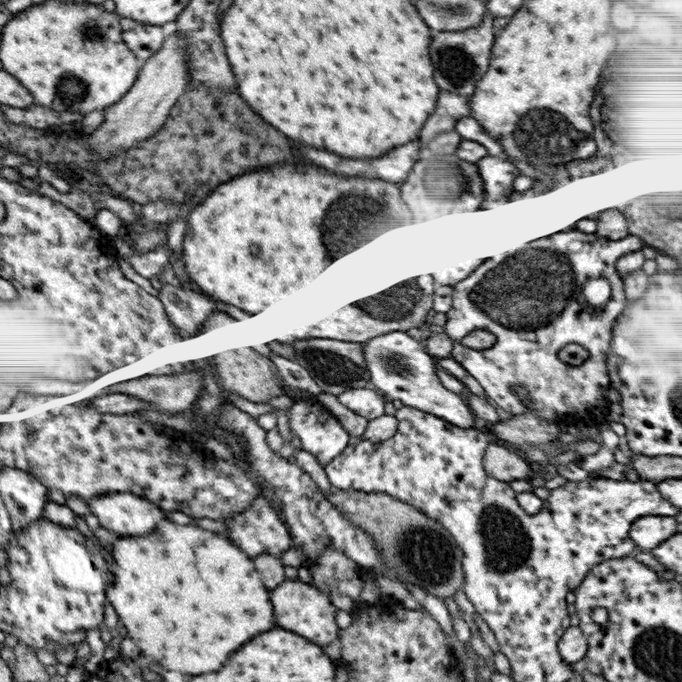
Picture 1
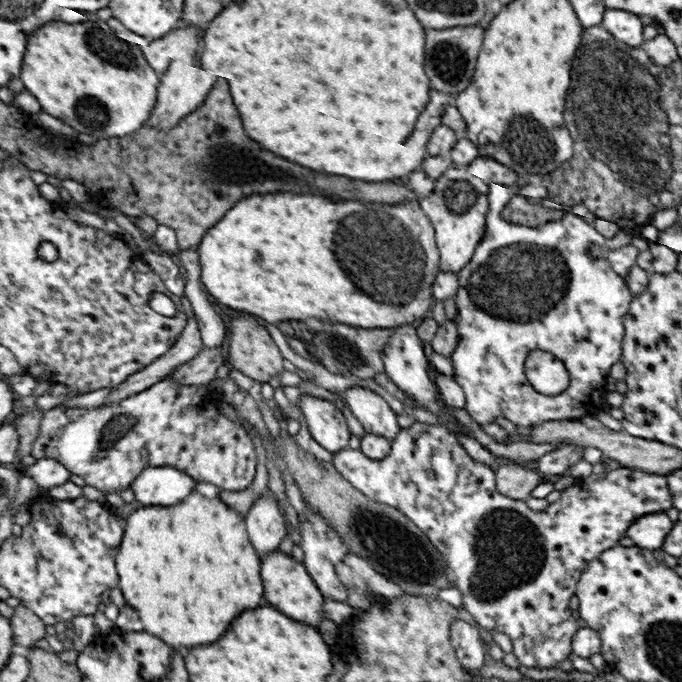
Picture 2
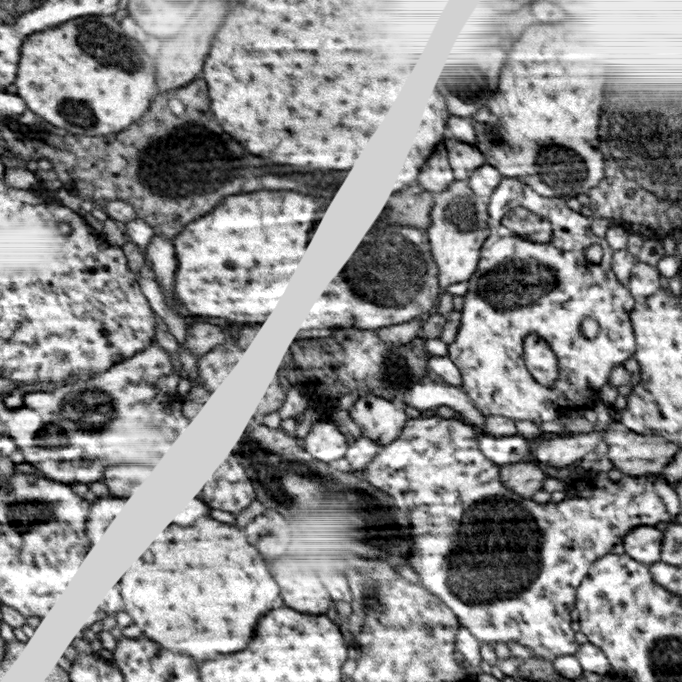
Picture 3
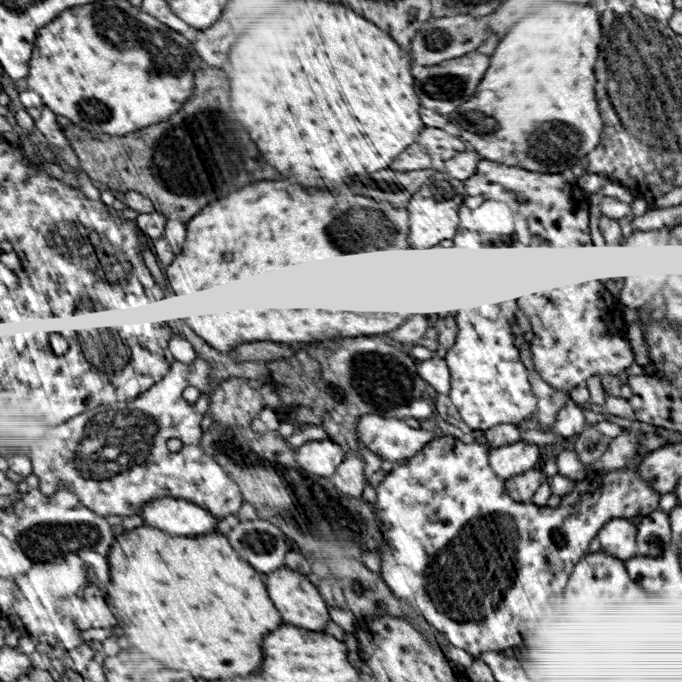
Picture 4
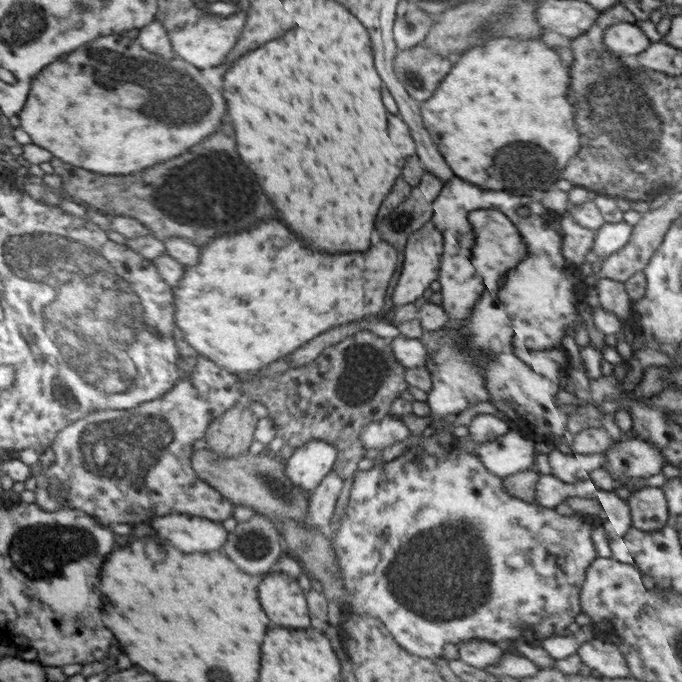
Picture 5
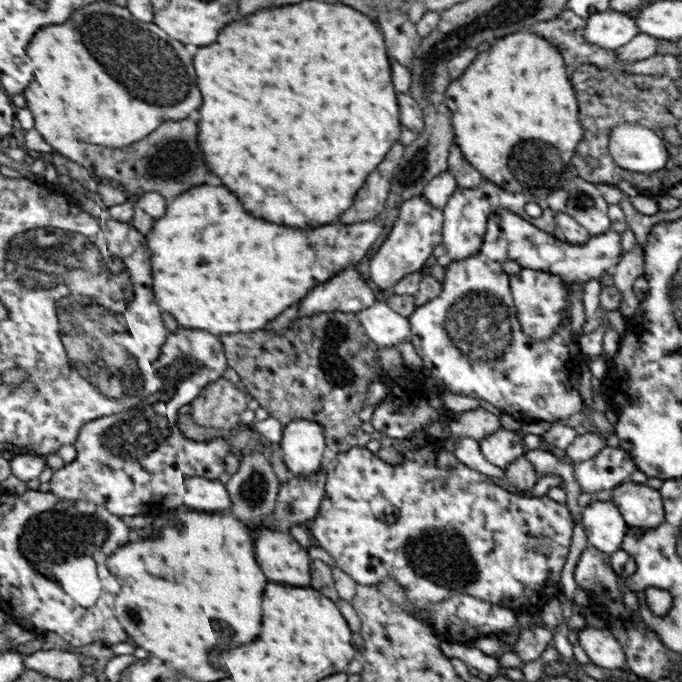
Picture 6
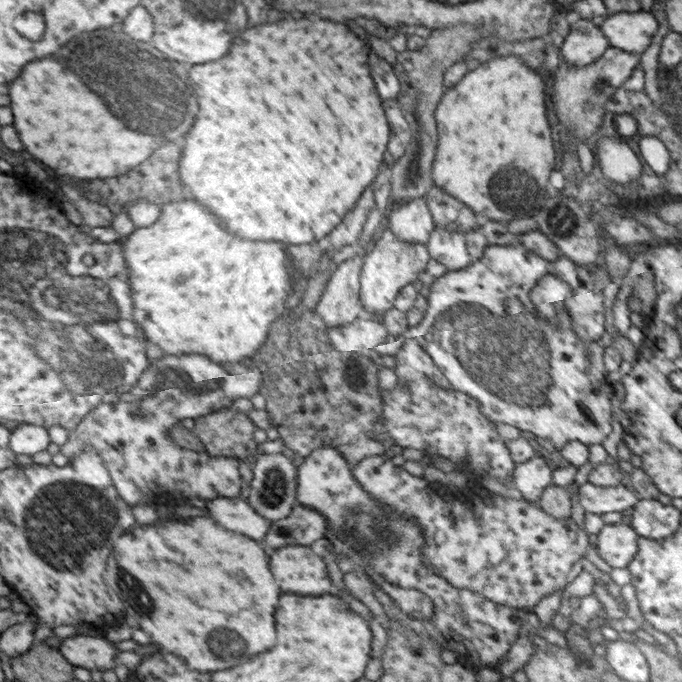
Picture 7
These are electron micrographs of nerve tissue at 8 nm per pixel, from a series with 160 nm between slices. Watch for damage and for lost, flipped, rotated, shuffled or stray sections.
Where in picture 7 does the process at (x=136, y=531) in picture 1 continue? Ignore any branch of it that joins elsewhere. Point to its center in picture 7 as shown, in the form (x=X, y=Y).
(x=234, y=514)

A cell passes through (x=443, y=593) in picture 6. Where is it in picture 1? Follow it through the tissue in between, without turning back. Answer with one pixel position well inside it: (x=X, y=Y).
(x=520, y=571)

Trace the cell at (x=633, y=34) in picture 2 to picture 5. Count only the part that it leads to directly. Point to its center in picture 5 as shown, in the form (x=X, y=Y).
(x=626, y=39)

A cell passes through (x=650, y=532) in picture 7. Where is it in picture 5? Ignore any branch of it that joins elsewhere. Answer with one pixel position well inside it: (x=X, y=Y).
(x=651, y=513)

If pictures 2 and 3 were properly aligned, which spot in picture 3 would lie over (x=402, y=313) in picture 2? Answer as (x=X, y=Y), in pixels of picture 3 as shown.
(x=412, y=315)

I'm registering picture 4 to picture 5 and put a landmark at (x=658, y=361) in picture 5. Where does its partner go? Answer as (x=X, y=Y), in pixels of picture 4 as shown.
(x=675, y=379)

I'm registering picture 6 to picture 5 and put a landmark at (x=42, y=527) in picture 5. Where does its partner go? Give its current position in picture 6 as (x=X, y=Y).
(x=54, y=519)

